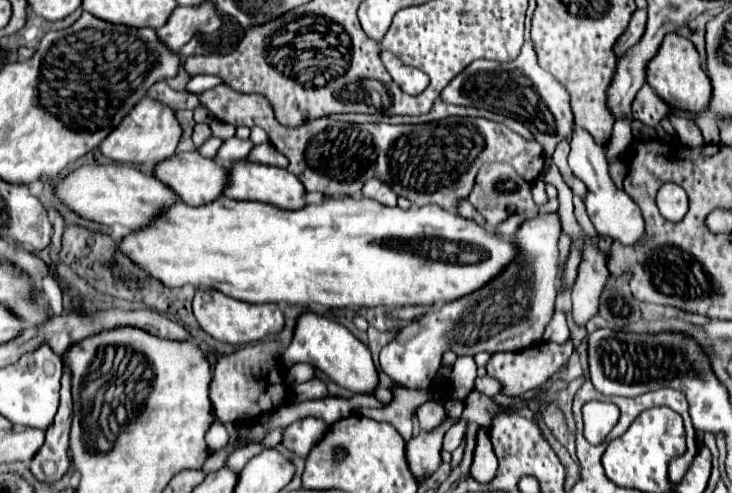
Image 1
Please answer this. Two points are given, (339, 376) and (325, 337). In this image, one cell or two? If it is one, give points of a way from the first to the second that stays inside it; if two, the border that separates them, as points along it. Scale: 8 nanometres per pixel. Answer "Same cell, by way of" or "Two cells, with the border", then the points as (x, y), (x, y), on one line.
Same cell, by way of (341, 352)

